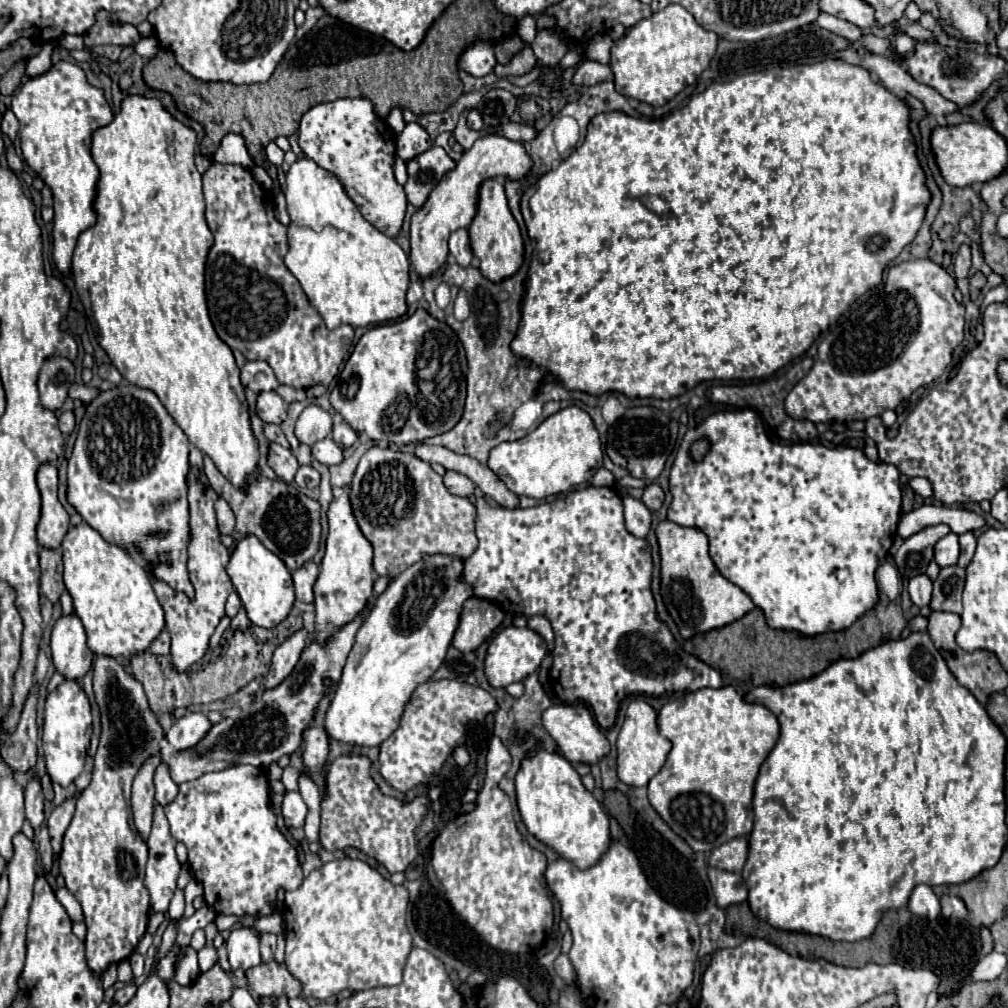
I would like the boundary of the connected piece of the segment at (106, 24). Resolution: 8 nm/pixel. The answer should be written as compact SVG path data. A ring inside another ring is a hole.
M98 12L94 26L84 34L86 46L98 44L116 44L116 46L134 46L144 38L136 26L110 20L110 12Z

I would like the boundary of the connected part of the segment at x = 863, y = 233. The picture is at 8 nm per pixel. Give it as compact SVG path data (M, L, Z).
M824 60L820 64L812 65L770 66L770 68L760 70L760 72L738 76L736 80L714 82L702 94L696 94L694 98L690 98L690 102L684 108L671 112L661 120L636 118L636 116L628 116L624 112L606 112L606 114L594 116L594 120L590 120L590 124L588 124L588 134L586 134L584 144L580 148L576 148L566 160L562 160L556 170L550 170L544 176L540 176L540 180L536 182L536 190L530 198L532 222L528 224L528 236L534 242L534 252L532 252L528 276L524 282L520 326L518 326L518 332L510 344L512 352L530 364L546 368L550 374L554 374L558 378L558 382L566 390L578 390L578 392L586 392L592 396L602 396L606 392L620 392L628 398L664 398L664 400L670 400L670 398L676 398L676 396L692 390L698 382L704 382L704 380L714 380L714 378L718 378L718 380L754 380L754 378L764 378L764 376L774 374L776 370L780 370L782 366L786 366L794 358L802 356L812 346L812 342L818 338L818 334L822 330L826 330L834 320L838 320L840 314L856 298L860 298L866 290L878 286L882 282L882 274L884 274L886 264L890 260L894 260L900 254L900 250L906 244L910 244L914 240L916 232L920 230L920 224L922 224L924 214L926 214L926 204L930 202L930 192L924 186L924 172L918 164L916 146L914 146L912 134L908 130L908 114L910 114L908 106L902 100L896 100L896 96L892 92L888 92L884 86L874 82L864 68L852 66L852 64L846 64L840 60Z

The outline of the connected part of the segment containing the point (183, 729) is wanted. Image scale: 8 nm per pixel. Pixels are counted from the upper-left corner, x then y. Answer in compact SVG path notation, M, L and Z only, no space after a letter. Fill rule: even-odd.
M188 712L184 718L174 720L172 728L166 732L166 738L172 748L186 750L186 748L192 748L210 730L210 726L212 724L206 718L206 714Z

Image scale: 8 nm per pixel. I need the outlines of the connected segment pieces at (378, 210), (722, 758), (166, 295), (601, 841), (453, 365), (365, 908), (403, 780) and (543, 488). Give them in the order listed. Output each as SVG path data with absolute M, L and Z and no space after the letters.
M338 98L334 102L324 102L324 104L312 106L300 120L298 138L300 138L298 142L300 142L300 148L304 150L306 158L314 160L320 168L326 168L328 172L332 172L334 176L340 178L340 182L346 188L346 194L354 200L354 204L358 206L362 216L374 228L378 228L380 232L384 232L390 238L398 236L408 202L406 202L404 188L396 182L394 172L392 172L394 158L396 158L396 152L394 152L396 134L388 128L388 124L384 120L380 120L376 116L370 100L366 100L366 98Z
M728 684L722 688L702 688L688 692L684 698L668 702L658 712L658 728L660 734L672 742L672 750L662 770L648 784L650 804L662 816L662 820L696 852L712 852L730 838L748 836L754 828L754 782L762 762L778 740L778 718L766 706L748 702L746 688Z
M130 94L124 96L120 102L120 110L114 114L112 122L106 126L100 126L92 132L92 158L100 170L100 178L96 184L96 198L94 198L94 214L96 222L94 226L86 228L76 242L74 256L72 256L72 274L74 274L74 284L78 290L78 296L84 304L84 312L92 324L94 336L98 344L104 348L112 364L118 368L118 372L134 386L148 388L152 390L170 416L176 420L176 424L184 430L188 436L190 444L200 448L206 456L210 456L216 464L216 468L238 488L246 486L246 478L256 472L256 462L258 462L258 448L256 448L256 438L250 430L250 416L248 416L248 406L244 398L244 386L240 384L240 370L234 362L232 350L228 344L224 344L210 322L208 308L206 308L206 294L204 294L204 264L206 264L206 254L212 246L212 232L206 226L204 218L204 194L202 194L202 176L194 166L194 154L196 154L196 132L182 122L178 122L168 110L164 110L162 102L158 98L148 98L148 96L138 96Z
M542 744L534 750L534 756L522 760L522 768L514 778L520 816L528 832L540 842L552 846L562 858L572 860L578 868L588 868L598 862L610 844L608 814L584 788L578 772L562 754L546 752Z
M418 308L412 316L404 318L404 320L396 320L392 324L382 324L382 326L374 326L370 328L356 344L354 352L350 354L342 374L340 374L340 382L344 384L344 392L332 392L330 394L330 404L334 406L334 410L338 414L342 414L342 418L354 428L354 430L360 430L360 432L366 432L370 436L370 440L374 442L396 442L396 444L410 444L410 442L422 442L424 438L430 438L430 436L436 436L436 434L442 434L450 428L454 428L454 424L460 420L462 416L462 410L464 410L464 398L466 398L466 356L464 356L464 348L462 348L462 342L458 340L456 332L446 324L446 322L440 322L436 320L434 316L430 316L424 308Z
M342 858L342 860L332 860L328 864L324 864L320 870L310 872L310 876L304 878L304 882L296 888L286 892L286 900L284 900L284 932L286 932L286 968L292 972L294 978L298 978L302 982L302 994L304 996L312 996L318 1000L326 1000L332 994L338 994L340 990L366 990L366 988L374 988L374 986L394 986L402 982L402 968L404 962L410 954L412 948L412 938L406 930L406 922L404 922L404 914L406 914L406 906L408 906L408 890L404 886L394 886L390 880L382 878L374 868L370 868L366 862L362 860L352 860L352 858Z
M430 680L420 684L404 708L400 728L380 746L380 772L398 790L406 792L436 774L454 746L464 742L468 722L480 722L496 710L496 700L482 690L458 680Z
M568 406L548 416L534 432L514 442L502 442L492 448L490 470L518 496L548 498L568 492L588 480L602 462L602 446L592 418L578 406Z

